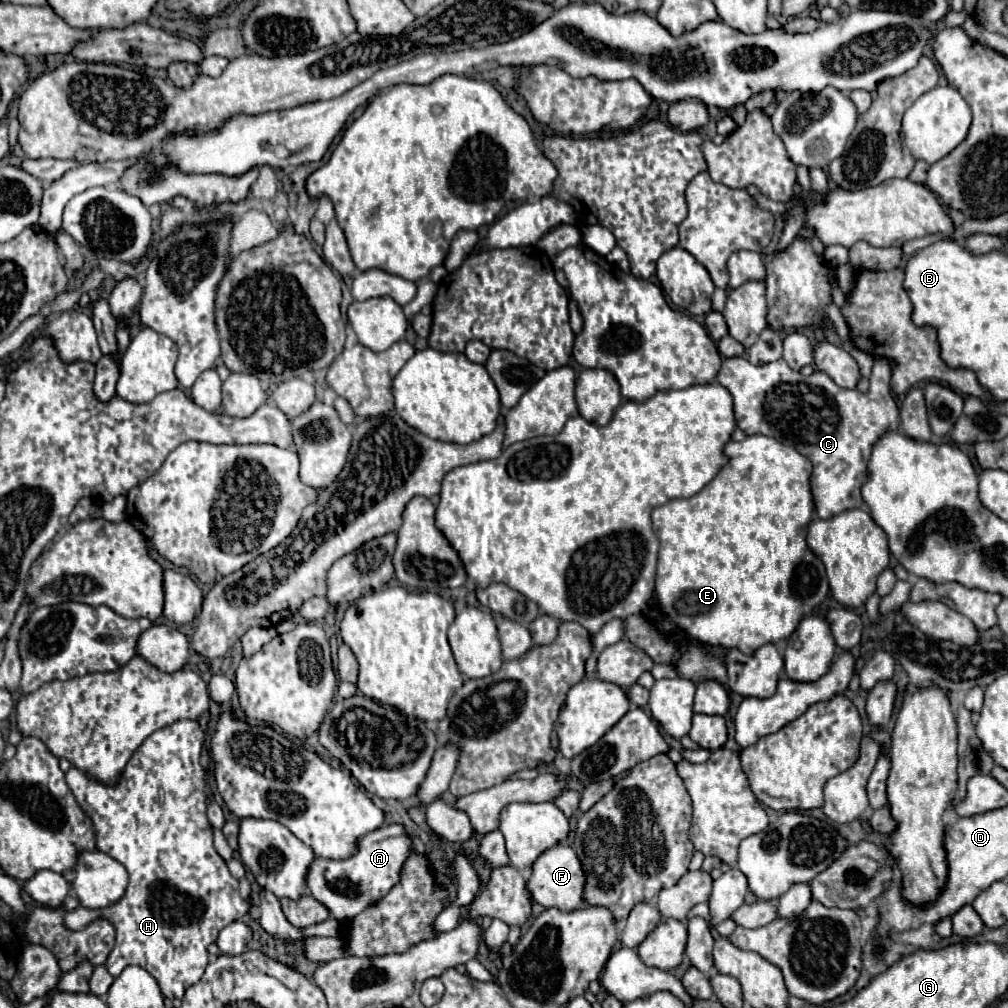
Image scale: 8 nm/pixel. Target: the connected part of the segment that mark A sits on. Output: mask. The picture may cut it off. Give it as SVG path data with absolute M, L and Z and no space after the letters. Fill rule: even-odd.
M384 825L358 841L358 853L344 861L316 859L308 871L308 891L320 901L334 919L352 921L382 899L398 881L406 859L412 855L412 841L402 825Z

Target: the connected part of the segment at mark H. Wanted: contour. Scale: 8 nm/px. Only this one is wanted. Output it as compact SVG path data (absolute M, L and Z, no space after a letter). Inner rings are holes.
M178 721L178 723L172 723L172 725L168 725L168 727L158 729L154 735L150 735L150 737L138 747L138 751L132 755L132 759L128 761L126 771L124 771L124 775L122 775L120 783L116 783L116 785L112 785L112 787L106 787L106 785L102 785L102 783L98 783L98 781L88 779L88 777L86 777L80 769L76 769L76 767L70 767L70 771L66 773L66 783L68 783L68 787L72 789L76 801L78 801L80 807L90 815L90 819L92 819L92 823L94 823L94 829L96 829L96 847L98 847L102 853L114 857L116 861L120 861L120 863L126 867L126 871L128 871L128 875L130 875L130 883L128 883L126 895L124 895L118 903L114 903L114 905L110 905L110 907L104 907L104 909L94 909L94 911L80 905L80 907L76 907L74 911L68 911L68 913L64 915L64 923L66 923L66 927L68 927L70 931L80 931L82 927L90 925L94 919L100 919L100 917L102 917L102 919L108 919L108 921L114 925L114 929L116 929L116 945L114 945L114 949L110 951L110 957L108 957L108 961L106 961L106 969L110 971L110 975L112 975L112 977L118 977L118 975L122 973L122 969L128 967L128 965L144 967L144 969L158 981L158 985L160 985L164 997L168 997L168 999L182 999L182 997L184 997L184 991L186 991L190 985L194 985L194 983L200 981L200 977L204 975L204 969L206 969L206 965L208 965L208 945L216 941L220 929L224 929L228 923L232 923L232 921L236 921L236 919L242 919L242 917L250 911L250 901L242 901L242 897L240 897L240 893L238 893L238 881L230 875L230 871L228 871L228 867L226 867L226 861L216 853L214 843L212 843L212 825L208 823L208 817L206 817L208 785L204 783L204 771L202 771L202 767L200 767L202 743L204 743L204 731L200 729L200 725L198 725L196 721Z

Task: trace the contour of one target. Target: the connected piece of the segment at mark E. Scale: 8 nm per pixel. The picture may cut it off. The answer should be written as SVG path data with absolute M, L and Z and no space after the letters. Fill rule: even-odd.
M766 435L724 445L728 463L694 497L670 499L652 511L654 533L660 539L656 597L666 613L688 637L714 647L738 647L752 655L766 643L788 639L800 619L810 615L828 593L822 561L806 543L808 523L814 513L808 477L812 463L794 447Z

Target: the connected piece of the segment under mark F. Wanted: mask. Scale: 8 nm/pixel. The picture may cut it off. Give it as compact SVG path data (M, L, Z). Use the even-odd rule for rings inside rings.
M556 845L544 851L530 867L530 877L526 881L526 889L530 897L542 907L558 907L560 911L574 911L574 907L582 905L582 889L584 889L584 873L576 853L568 845Z

